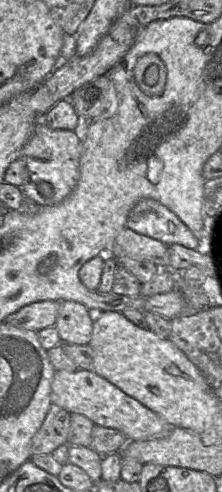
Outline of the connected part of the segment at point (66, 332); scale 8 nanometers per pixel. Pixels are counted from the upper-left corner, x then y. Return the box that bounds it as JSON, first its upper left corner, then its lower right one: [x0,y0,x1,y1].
[55,301,94,345]

